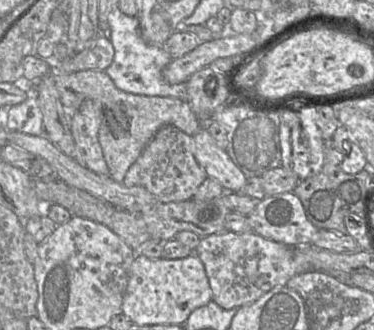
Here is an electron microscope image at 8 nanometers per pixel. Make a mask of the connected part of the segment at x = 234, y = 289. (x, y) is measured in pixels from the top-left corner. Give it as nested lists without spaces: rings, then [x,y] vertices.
[[[224,231],[201,238],[194,253],[202,261],[212,290],[212,300],[222,309],[240,308],[258,300],[276,286],[286,286],[295,275],[313,271],[294,260],[293,248],[256,233]]]

